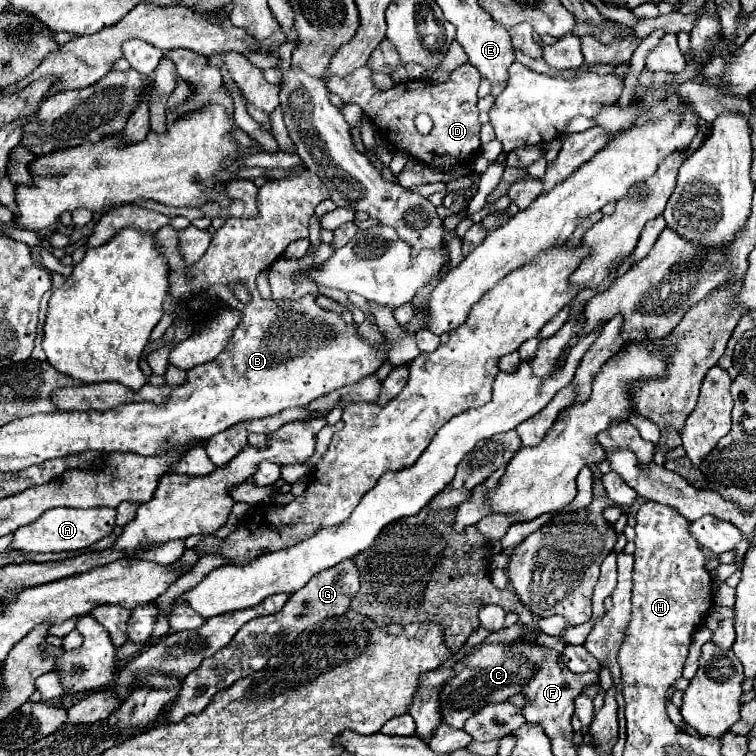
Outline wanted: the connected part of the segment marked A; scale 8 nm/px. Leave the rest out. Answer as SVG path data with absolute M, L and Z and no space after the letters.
M49 509L33 525L19 527L13 533L11 549L15 551L33 551L33 553L55 553L55 551L81 551L91 547L95 541L107 537L115 525L115 509Z

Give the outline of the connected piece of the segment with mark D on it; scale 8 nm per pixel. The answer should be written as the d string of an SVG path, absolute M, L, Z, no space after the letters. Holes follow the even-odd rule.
M465 63L457 67L449 81L445 83L433 83L431 79L413 79L405 83L397 83L395 87L383 91L377 89L371 79L371 69L367 65L359 67L351 75L337 77L331 75L327 79L327 89L335 95L339 95L345 103L359 105L369 119L375 123L375 127L389 139L389 143L395 147L395 151L409 153L429 167L441 167L449 169L457 163L469 161L475 157L475 151L479 151L479 129L481 123L477 119L477 89L479 89L479 71ZM433 87L443 87L437 95L433 95ZM419 113L425 113L433 119L433 129L429 135L419 135L415 129L415 117Z

